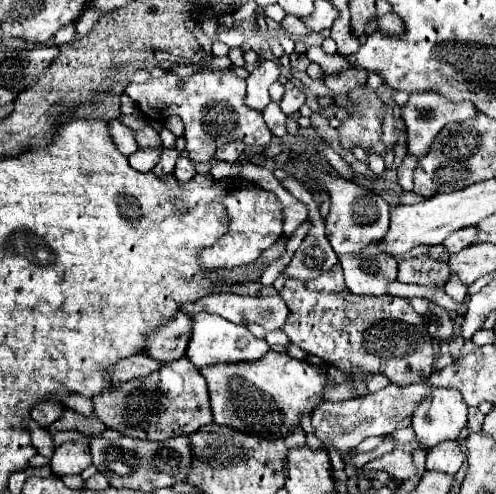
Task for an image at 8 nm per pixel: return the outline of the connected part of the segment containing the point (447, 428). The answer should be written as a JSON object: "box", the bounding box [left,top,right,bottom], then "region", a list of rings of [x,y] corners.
{"box":[412,388,468,450],"region":[[[430,388],[426,398],[416,406],[414,416],[412,416],[412,428],[416,432],[416,440],[420,446],[430,450],[438,442],[444,440],[456,440],[458,432],[466,426],[468,420],[468,406],[462,400],[462,394],[454,388]]]}

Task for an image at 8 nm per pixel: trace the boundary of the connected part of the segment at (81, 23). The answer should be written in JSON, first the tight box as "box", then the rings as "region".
{"box":[76,4,102,38],"region":[[[88,4],[86,10],[80,14],[80,18],[76,20],[76,38],[84,36],[100,16],[102,16],[100,10],[96,10],[96,8],[92,8],[92,4]]]}

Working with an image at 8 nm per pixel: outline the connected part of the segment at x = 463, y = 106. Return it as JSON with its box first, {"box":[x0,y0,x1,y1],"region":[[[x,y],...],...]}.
{"box":[402,92,478,158],"region":[[[414,92],[414,94],[410,94],[408,104],[402,106],[402,120],[404,120],[406,130],[408,130],[408,152],[414,154],[416,158],[422,158],[428,152],[434,136],[448,122],[462,122],[462,120],[468,120],[474,114],[478,114],[474,104],[446,100],[446,96],[442,96],[440,92]]]}

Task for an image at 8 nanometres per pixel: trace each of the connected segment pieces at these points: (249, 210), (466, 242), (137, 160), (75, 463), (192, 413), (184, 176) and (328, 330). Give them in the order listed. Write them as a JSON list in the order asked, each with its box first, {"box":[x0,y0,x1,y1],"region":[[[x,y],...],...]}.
[{"box":[198,186,284,270],"region":[[[238,186],[238,188],[224,188],[222,204],[226,206],[226,218],[228,218],[228,232],[210,248],[204,248],[198,258],[202,268],[214,270],[214,268],[226,268],[234,270],[244,264],[256,262],[266,248],[270,248],[280,236],[284,226],[284,212],[280,200],[268,192],[260,190],[256,186]]]},{"box":[444,228,476,252],"region":[[[460,228],[458,232],[452,232],[450,238],[444,240],[444,246],[448,252],[460,252],[462,248],[474,244],[476,240],[476,228]]]},{"box":[130,148,164,172],"region":[[[146,148],[146,150],[138,150],[136,156],[130,156],[130,164],[138,170],[138,172],[150,172],[154,168],[154,162],[158,160],[158,156],[162,154],[164,148]]]},{"box":[50,442,92,476],"region":[[[66,442],[54,448],[54,456],[50,460],[50,468],[56,476],[80,474],[90,464],[92,464],[92,456],[88,442]]]},{"box":[90,356,212,440],"region":[[[186,356],[170,362],[168,370],[168,386],[148,386],[144,380],[136,378],[130,382],[120,382],[114,388],[104,388],[98,396],[90,398],[94,416],[100,418],[106,428],[120,432],[122,436],[144,440],[168,440],[182,434],[188,436],[204,424],[210,424],[212,410],[204,376],[190,364],[190,360],[186,360]]]},{"box":[174,156,196,180],"region":[[[180,156],[178,162],[176,162],[176,170],[174,170],[174,176],[178,180],[190,180],[192,176],[196,174],[196,168],[194,168],[194,162],[186,156]]]},{"box":[280,264,432,394],"region":[[[338,264],[314,280],[286,278],[280,296],[290,310],[280,330],[292,344],[342,370],[348,380],[354,380],[356,394],[366,394],[364,378],[368,374],[384,374],[396,386],[418,384],[432,374],[432,340],[426,336],[426,328],[422,328],[422,314],[406,298],[352,294],[344,284]]]}]

